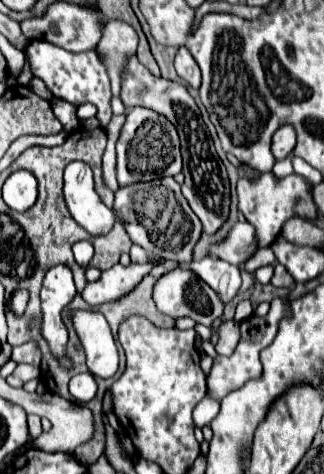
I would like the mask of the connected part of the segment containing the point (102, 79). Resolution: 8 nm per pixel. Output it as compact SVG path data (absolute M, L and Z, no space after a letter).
M31 40L31 44L27 46L27 54L31 60L33 74L45 82L45 86L51 90L55 98L69 100L75 106L81 106L85 102L95 104L99 110L97 120L101 122L101 126L107 126L111 118L111 106L109 106L111 90L109 90L109 78L107 78L105 66L101 64L101 58L97 56L95 50L69 56L69 52L59 46L53 46L43 40Z

